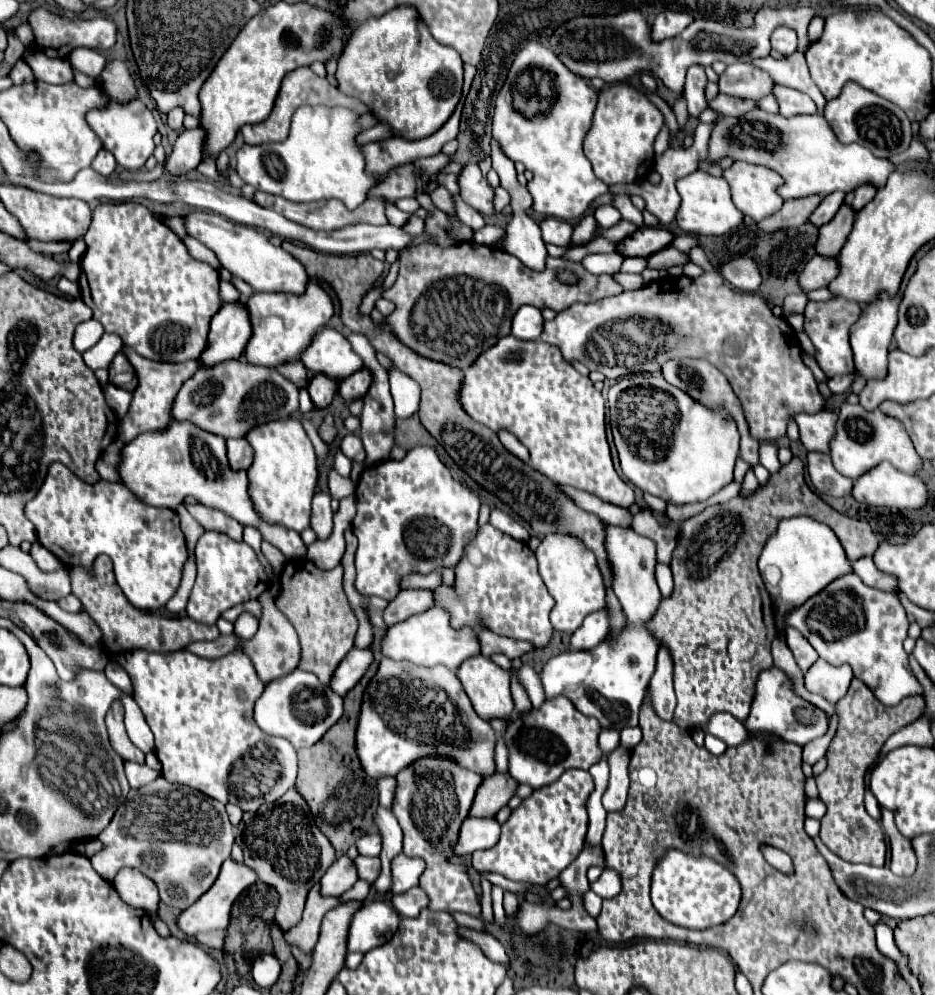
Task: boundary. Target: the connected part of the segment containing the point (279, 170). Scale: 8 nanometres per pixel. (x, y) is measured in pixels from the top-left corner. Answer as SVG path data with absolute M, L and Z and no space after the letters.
M302 105L296 109L292 117L292 127L290 135L282 143L264 143L264 145L244 145L238 151L238 175L242 177L244 183L250 183L254 189L260 189L264 193L280 195L288 201L292 199L338 199L342 201L350 211L358 205L362 205L374 189L380 179L374 175L366 175L366 159L362 155L362 145L356 141L358 133L362 131L360 123L360 113L354 113L344 107L310 107Z

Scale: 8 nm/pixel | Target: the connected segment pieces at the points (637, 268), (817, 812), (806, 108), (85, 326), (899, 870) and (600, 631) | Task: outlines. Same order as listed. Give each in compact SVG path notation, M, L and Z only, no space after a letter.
M626 257L622 263L624 273L642 273L646 269L646 257Z
M806 796L805 815L808 817L814 817L814 819L822 819L824 813L826 813L826 807L822 805L822 801L819 798L811 798Z
M774 83L774 97L778 99L780 105L780 115L784 117L792 117L792 115L802 115L802 113L816 113L816 105L814 101L796 89L790 87L782 87L778 83Z
M94 319L84 321L84 323L80 323L80 325L76 327L74 347L76 347L80 353L84 353L84 351L88 351L90 347L94 347L96 341L100 341L102 335L104 335L104 327L102 327L98 321L94 321Z
M882 807L882 827L890 839L890 849L892 849L890 869L892 869L892 873L902 875L902 877L910 877L916 871L916 855L914 855L912 843L908 839L902 839L900 831L894 825L892 813L884 807Z
M600 609L592 615L588 615L582 623L582 627L572 635L572 649L592 649L596 647L610 631L610 619L608 611Z

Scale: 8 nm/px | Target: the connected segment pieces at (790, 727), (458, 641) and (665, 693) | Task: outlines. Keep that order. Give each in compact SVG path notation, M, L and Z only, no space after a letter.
M770 667L758 675L756 697L752 703L752 711L750 711L748 719L744 721L744 727L748 731L774 733L774 735L782 737L784 741L792 741L792 743L804 747L808 741L822 737L828 731L828 719L826 719L826 715L822 715L822 711L818 707L810 705L808 701L804 701L802 697L798 697L792 691L792 683L782 669Z
M432 607L430 611L424 611L422 615L414 615L412 619L406 619L398 625L392 625L386 633L386 639L382 643L382 651L390 659L406 659L414 665L434 667L434 665L446 665L452 671L460 667L462 661L480 655L480 643L474 627L460 627L454 629L450 625L450 613L442 611L442 607Z
M662 645L658 651L658 663L656 673L650 683L650 703L656 711L656 715L664 721L672 721L672 715L677 705L677 699L672 687L672 655Z

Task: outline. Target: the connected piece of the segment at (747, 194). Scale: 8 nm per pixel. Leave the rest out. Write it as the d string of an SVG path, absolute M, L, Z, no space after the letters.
M736 161L724 171L724 179L732 189L732 201L738 211L752 217L756 223L778 211L784 203L776 193L776 185L780 185L782 179L768 167Z

